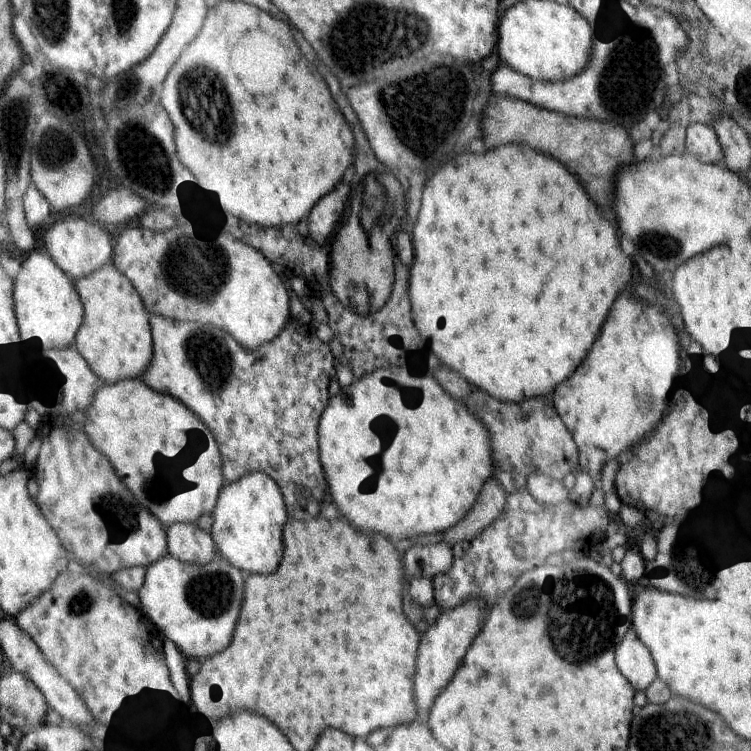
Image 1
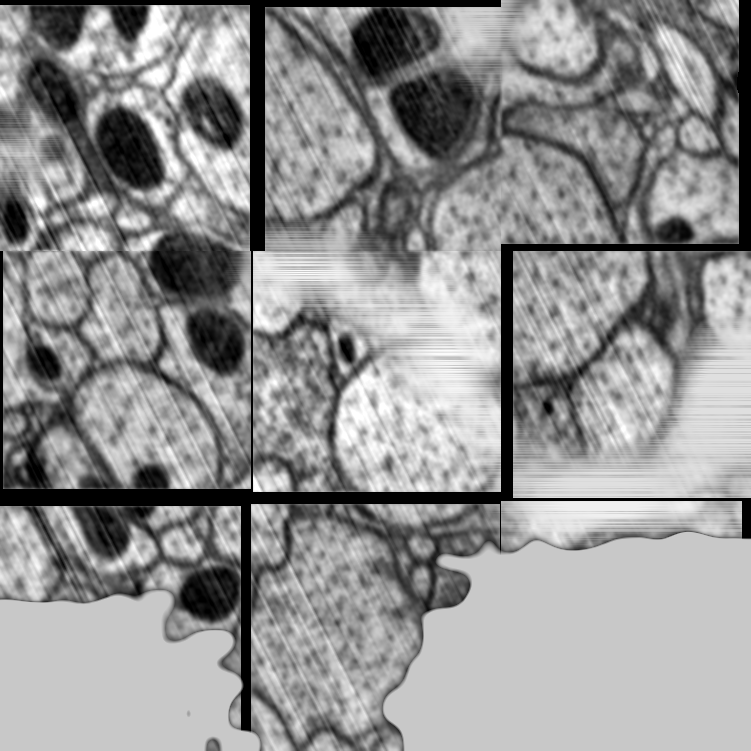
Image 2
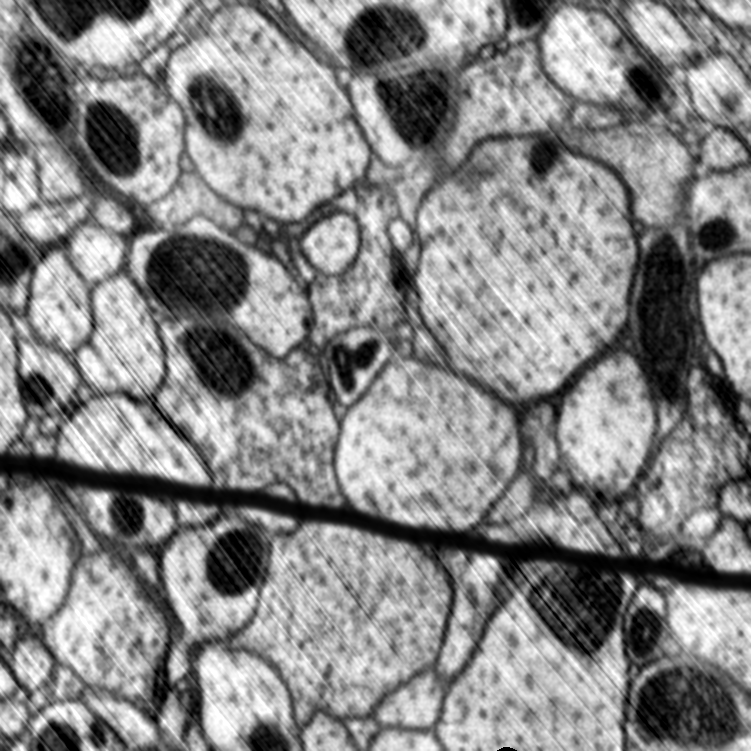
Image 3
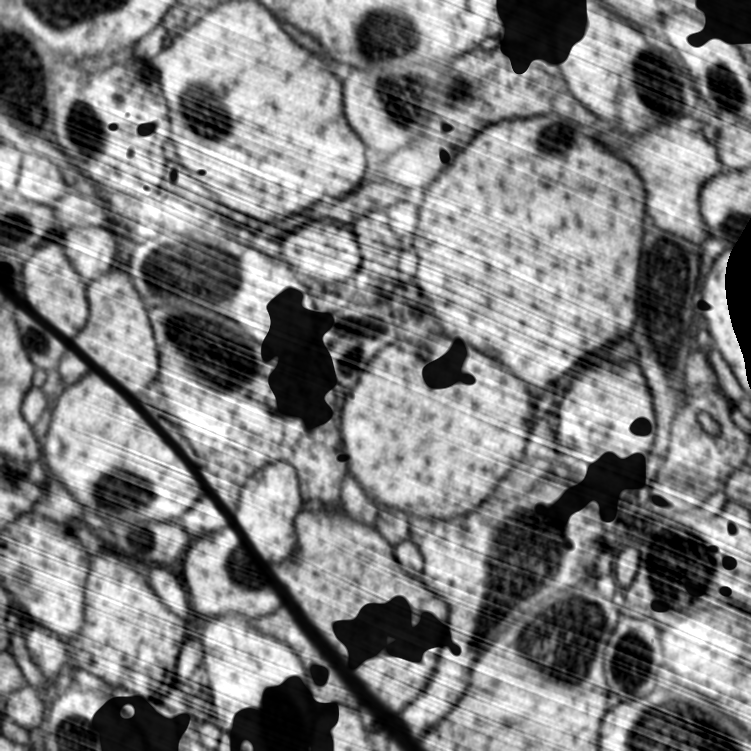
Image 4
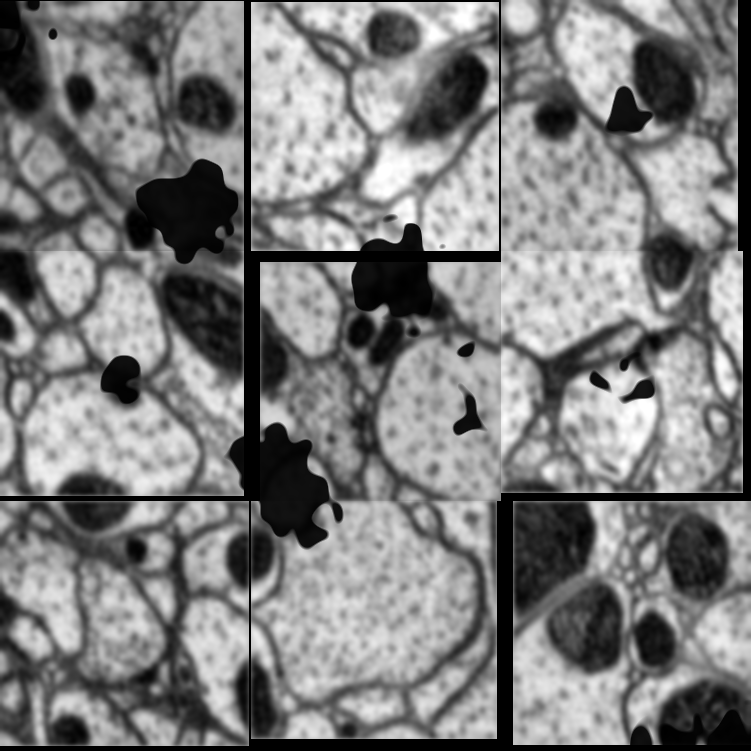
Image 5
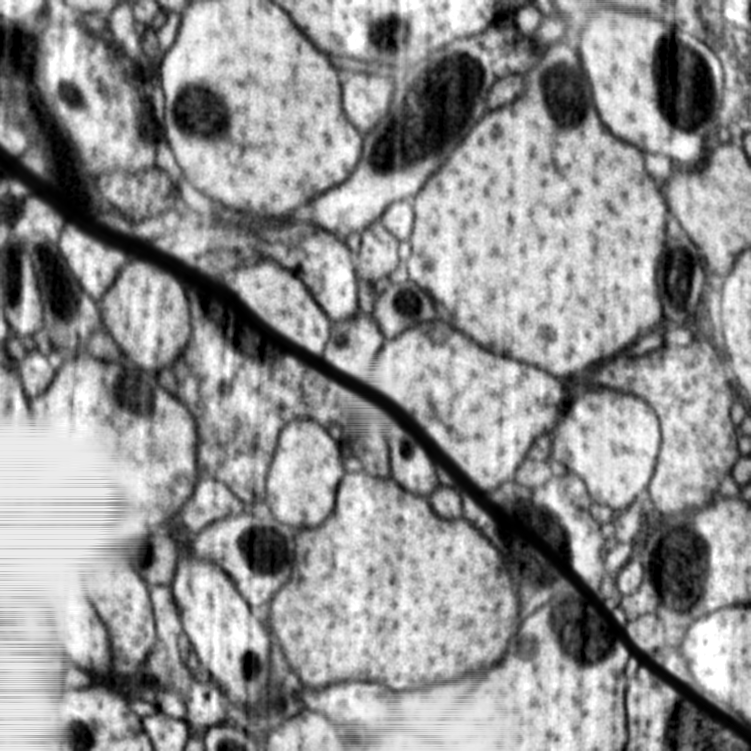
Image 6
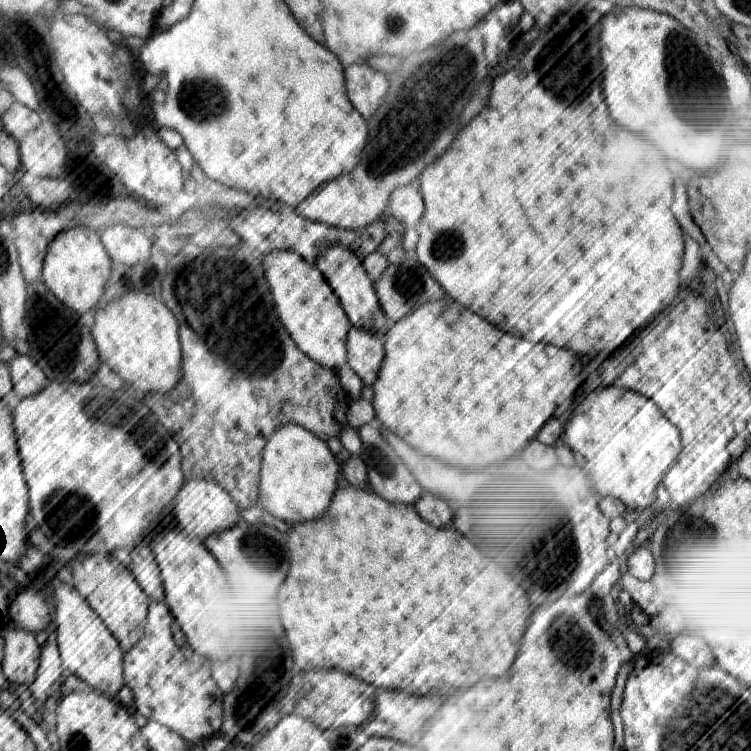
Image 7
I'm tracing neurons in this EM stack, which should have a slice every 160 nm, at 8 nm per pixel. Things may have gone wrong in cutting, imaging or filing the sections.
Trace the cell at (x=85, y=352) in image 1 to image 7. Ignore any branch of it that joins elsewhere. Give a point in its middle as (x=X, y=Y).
(x=136, y=335)

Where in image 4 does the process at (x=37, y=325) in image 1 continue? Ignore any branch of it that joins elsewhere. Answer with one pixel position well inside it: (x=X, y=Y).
(x=57, y=302)

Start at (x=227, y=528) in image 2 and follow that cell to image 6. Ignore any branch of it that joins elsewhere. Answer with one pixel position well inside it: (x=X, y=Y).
(x=308, y=470)

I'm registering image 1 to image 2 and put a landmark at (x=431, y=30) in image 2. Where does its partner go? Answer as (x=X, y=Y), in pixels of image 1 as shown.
(x=417, y=23)

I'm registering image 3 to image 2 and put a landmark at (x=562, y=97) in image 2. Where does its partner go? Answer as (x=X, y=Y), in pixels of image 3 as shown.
(x=574, y=109)

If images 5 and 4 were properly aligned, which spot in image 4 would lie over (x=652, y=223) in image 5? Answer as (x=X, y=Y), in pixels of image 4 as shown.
(x=662, y=226)

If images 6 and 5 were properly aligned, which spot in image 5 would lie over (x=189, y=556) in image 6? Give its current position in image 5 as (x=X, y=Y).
(x=181, y=557)

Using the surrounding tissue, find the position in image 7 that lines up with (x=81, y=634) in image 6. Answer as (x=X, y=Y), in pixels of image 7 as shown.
(x=76, y=640)

